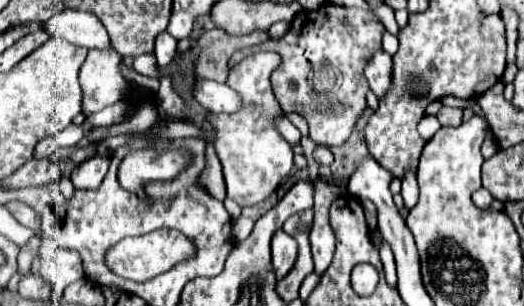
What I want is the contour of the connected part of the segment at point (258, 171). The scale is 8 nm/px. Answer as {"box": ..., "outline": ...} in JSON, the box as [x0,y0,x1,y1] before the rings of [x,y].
{"box":[207,52,293,206],"outline":[[[255,52],[237,64],[229,72],[225,84],[239,94],[243,108],[233,114],[207,116],[213,128],[213,146],[223,166],[227,198],[235,200],[239,206],[255,206],[269,198],[293,168],[293,150],[275,128],[275,120],[285,116],[285,112],[275,100],[269,82],[269,70],[273,70],[273,62],[277,62],[277,54]]]}

